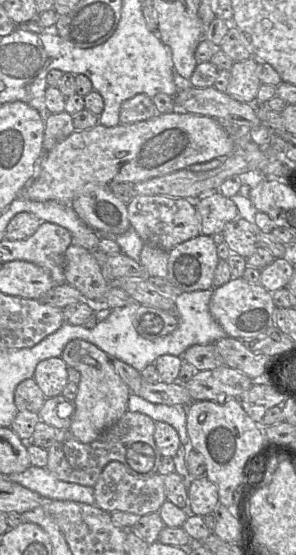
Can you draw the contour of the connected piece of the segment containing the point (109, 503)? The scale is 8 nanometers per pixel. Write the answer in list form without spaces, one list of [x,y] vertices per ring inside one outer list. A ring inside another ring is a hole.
[[[111,461],[104,467],[93,491],[95,505],[108,513],[121,511],[144,516],[158,512],[167,500],[164,476],[157,473],[148,478],[138,478],[130,474],[125,466],[118,461]]]

